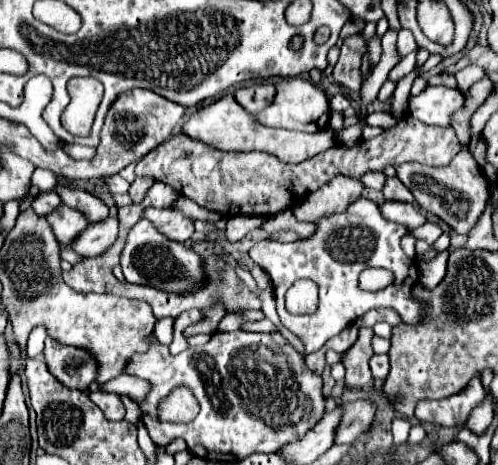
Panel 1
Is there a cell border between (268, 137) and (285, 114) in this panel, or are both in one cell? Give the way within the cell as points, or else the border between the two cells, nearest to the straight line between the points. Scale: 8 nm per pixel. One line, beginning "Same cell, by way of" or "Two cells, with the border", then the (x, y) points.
Two cells, with the border (253, 117), (254, 120), (256, 120), (256, 122), (261, 123), (261, 125), (274, 128), (283, 128), (288, 130), (316, 131), (326, 129), (328, 126)

